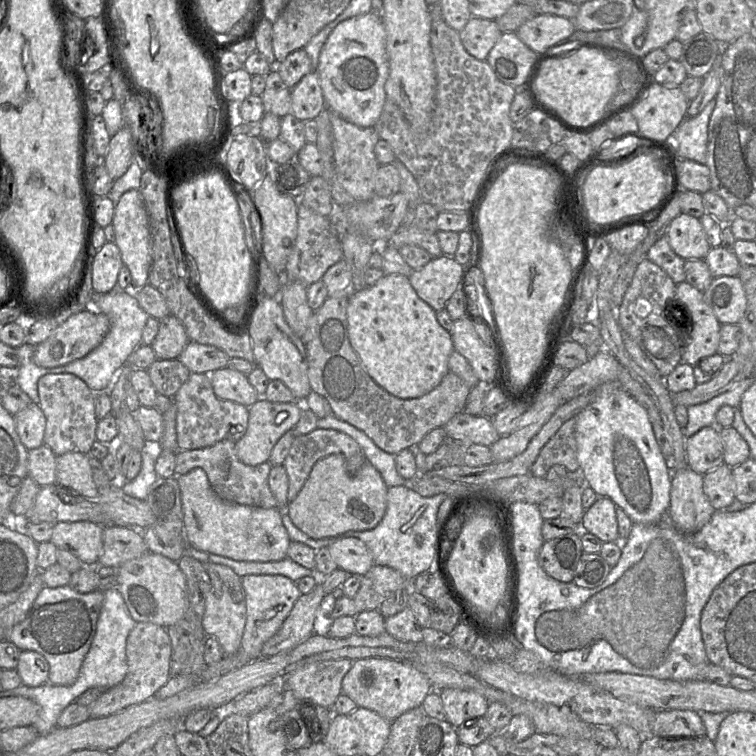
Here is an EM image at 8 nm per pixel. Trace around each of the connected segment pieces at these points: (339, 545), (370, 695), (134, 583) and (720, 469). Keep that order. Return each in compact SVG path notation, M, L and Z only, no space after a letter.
M356 537L338 538L327 547L338 568L351 574L365 576L375 565L365 543Z
M363 658L354 660L341 682L341 691L358 707L375 711L387 720L395 720L406 711L421 706L432 684L427 676L411 663L389 658Z
M153 552L130 560L117 568L118 590L136 622L168 627L186 617L188 610L186 578L178 563Z
M722 463L703 475L703 491L715 510L722 510L735 500L732 468Z

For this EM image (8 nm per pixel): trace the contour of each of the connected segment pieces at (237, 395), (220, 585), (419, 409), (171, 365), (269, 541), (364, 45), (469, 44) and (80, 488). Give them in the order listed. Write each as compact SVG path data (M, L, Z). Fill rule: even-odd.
M230 367L219 368L209 374L215 395L250 407L260 397L249 383L247 375Z
M211 561L202 564L210 580L202 625L206 634L218 641L224 655L232 655L240 649L246 624L246 601L242 579L228 566Z
M349 292L327 297L313 312L302 337L311 390L329 403L332 414L363 431L382 450L392 455L417 445L427 433L443 427L462 412L471 388L453 372L429 393L413 399L397 398L381 388L365 371L348 337L347 303Z
M178 359L156 360L147 372L158 394L172 398L191 372Z
M200 467L176 477L182 500L184 534L189 546L236 561L272 562L287 557L291 540L282 523L282 510L224 501L214 492Z
M371 10L369 13L357 15L339 23L322 47L316 72L327 109L357 126L374 127L387 99L384 86L389 75L382 11Z
M471 17L459 32L465 50L480 61L487 59L502 34L495 20L477 17Z
M79 452L57 456L56 481L89 499L97 499L100 494L92 478L88 456Z

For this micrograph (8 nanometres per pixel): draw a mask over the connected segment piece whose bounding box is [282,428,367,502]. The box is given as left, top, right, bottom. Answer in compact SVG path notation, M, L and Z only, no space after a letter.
M316 428L308 434L295 436L289 452L282 463L287 472L289 482L287 494L288 502L296 498L304 486L314 464L319 459L331 454L343 455L346 462L346 469L348 473L352 475L355 474L367 460L358 443L343 432L333 429Z

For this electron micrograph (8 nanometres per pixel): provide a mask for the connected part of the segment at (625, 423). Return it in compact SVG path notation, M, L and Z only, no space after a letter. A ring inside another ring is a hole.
M606 382L595 389L592 401L576 416L575 438L577 443L577 461L580 466L580 475L586 486L590 486L598 495L610 498L617 507L622 508L633 523L656 524L667 514L670 505L671 491L671 464L667 460L657 443L647 410L639 404L618 382Z

